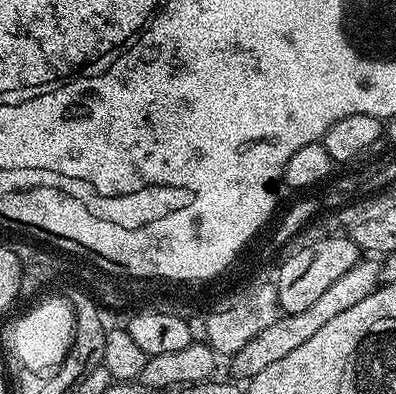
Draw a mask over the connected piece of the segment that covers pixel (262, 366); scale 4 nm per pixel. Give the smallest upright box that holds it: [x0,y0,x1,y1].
[230,259,380,378]

